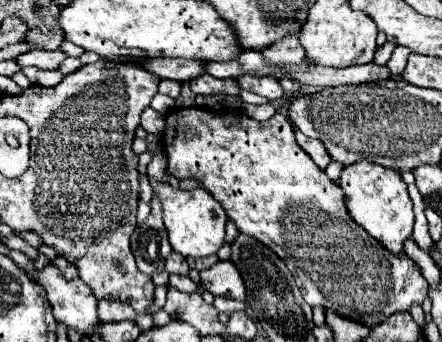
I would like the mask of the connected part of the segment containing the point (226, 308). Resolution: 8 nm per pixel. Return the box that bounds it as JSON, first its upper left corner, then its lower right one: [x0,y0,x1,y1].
[214,296,246,314]

